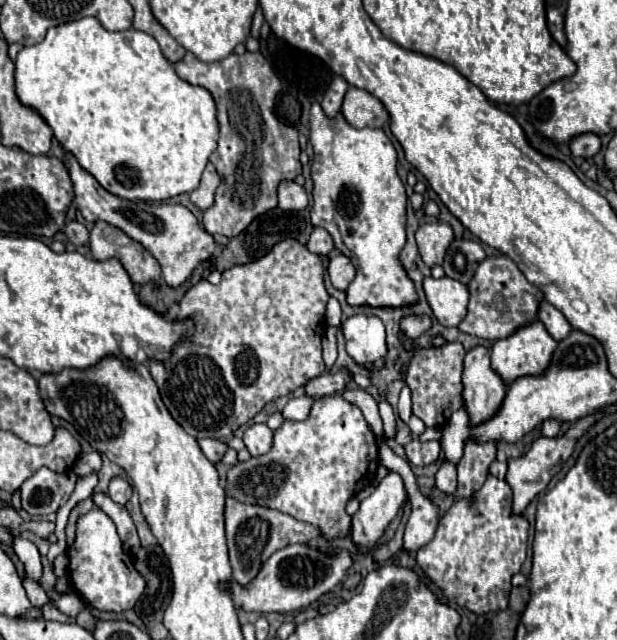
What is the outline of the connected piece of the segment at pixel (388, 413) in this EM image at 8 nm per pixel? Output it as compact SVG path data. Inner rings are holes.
M380 399L380 417L384 423L384 437L394 439L396 437L396 417L386 399Z

